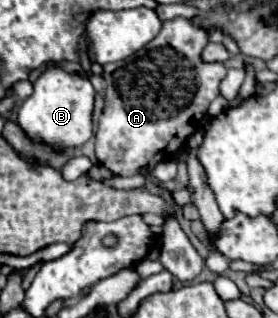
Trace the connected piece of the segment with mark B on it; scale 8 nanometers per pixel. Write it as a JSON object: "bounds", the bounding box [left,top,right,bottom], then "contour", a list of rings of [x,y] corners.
{"bounds":[17,66,95,152],"contour":[[[49,66],[33,82],[33,94],[19,108],[17,122],[31,140],[55,144],[65,152],[73,152],[73,148],[85,144],[93,134],[93,100],[95,90],[87,78],[79,72],[65,72],[59,66]]]}

